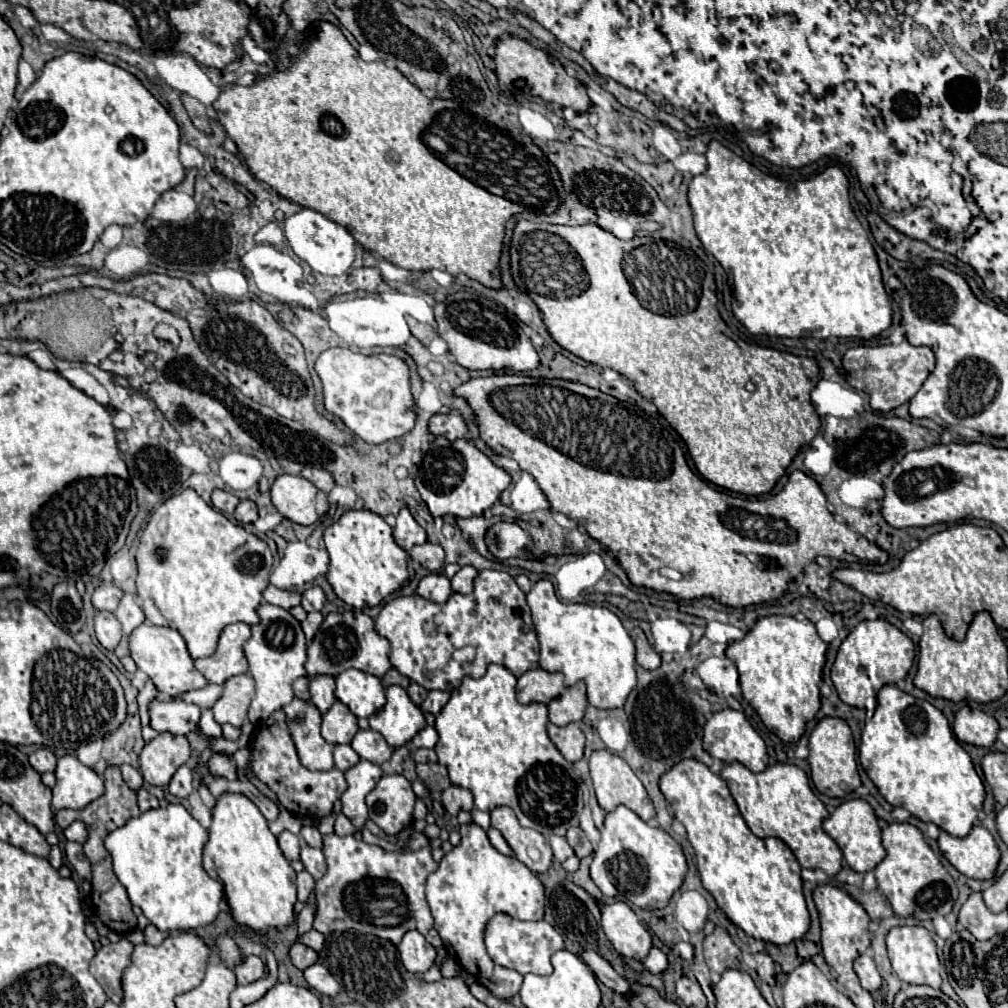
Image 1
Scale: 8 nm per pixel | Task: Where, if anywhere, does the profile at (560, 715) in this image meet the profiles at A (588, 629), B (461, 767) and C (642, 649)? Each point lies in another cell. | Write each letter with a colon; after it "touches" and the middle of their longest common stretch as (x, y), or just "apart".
A: touches (585, 688)
B: touches (548, 712)
C: apart

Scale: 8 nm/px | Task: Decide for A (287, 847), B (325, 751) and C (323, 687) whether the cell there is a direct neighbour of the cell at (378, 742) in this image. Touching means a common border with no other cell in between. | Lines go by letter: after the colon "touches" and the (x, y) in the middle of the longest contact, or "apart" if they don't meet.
A: apart
B: apart
C: apart

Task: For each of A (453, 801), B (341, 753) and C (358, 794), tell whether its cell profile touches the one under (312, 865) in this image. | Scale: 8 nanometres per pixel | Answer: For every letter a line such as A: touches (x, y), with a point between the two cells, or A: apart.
A: apart
B: apart
C: apart

